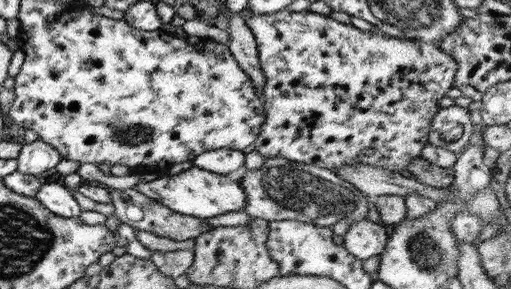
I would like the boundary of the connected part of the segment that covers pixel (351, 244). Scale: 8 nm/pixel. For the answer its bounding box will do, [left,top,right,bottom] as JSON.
[341,219,387,260]

